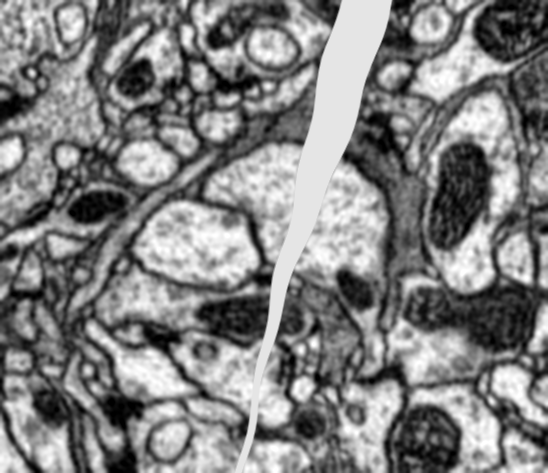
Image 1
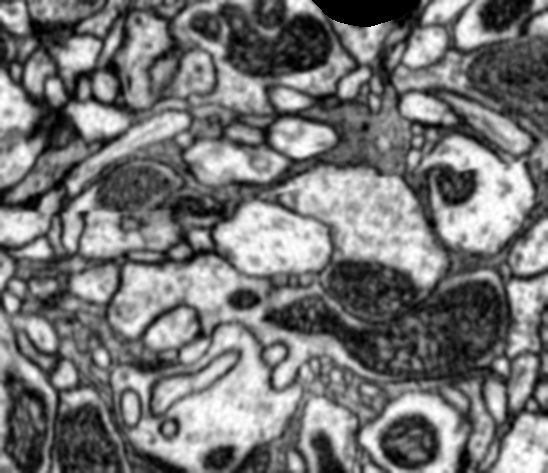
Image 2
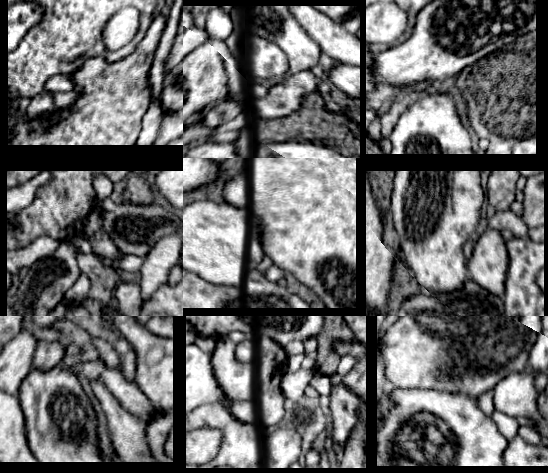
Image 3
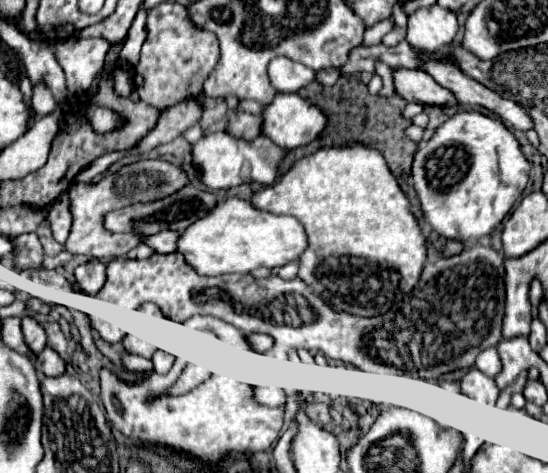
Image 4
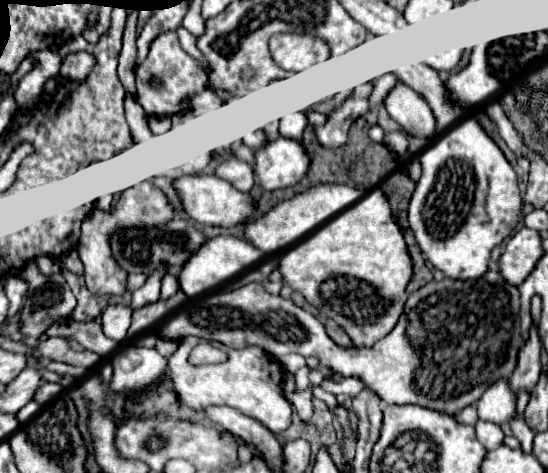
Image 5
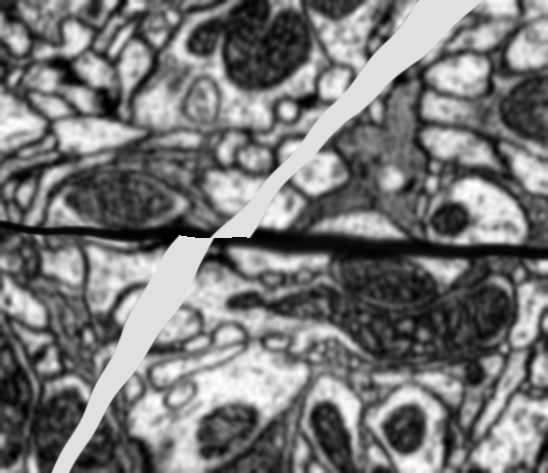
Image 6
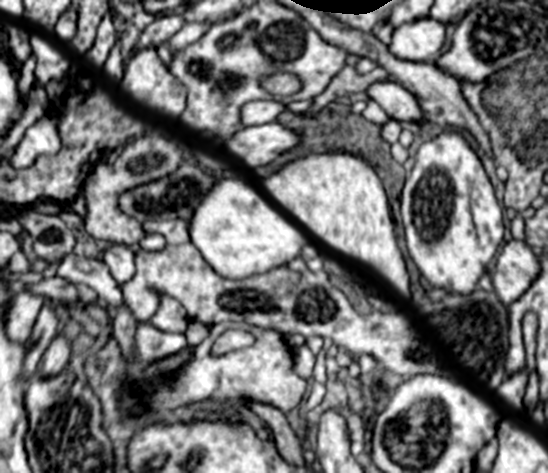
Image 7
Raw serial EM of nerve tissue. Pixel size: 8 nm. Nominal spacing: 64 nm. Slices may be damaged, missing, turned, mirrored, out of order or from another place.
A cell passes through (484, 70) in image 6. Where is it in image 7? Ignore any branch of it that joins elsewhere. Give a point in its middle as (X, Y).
(419, 41)

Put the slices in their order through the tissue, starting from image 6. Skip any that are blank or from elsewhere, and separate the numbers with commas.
6, 2, 4, 7, 5, 3, 1

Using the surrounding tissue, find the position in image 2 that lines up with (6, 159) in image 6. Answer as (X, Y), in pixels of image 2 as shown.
(36, 158)

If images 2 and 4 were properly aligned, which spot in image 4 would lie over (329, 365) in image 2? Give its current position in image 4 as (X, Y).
(321, 357)

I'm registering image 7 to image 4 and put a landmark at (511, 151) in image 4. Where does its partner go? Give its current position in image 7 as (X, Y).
(483, 196)

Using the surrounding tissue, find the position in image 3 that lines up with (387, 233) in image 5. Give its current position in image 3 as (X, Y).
(372, 219)

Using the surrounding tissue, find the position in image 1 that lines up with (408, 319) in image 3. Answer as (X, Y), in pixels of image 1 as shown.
(403, 320)

